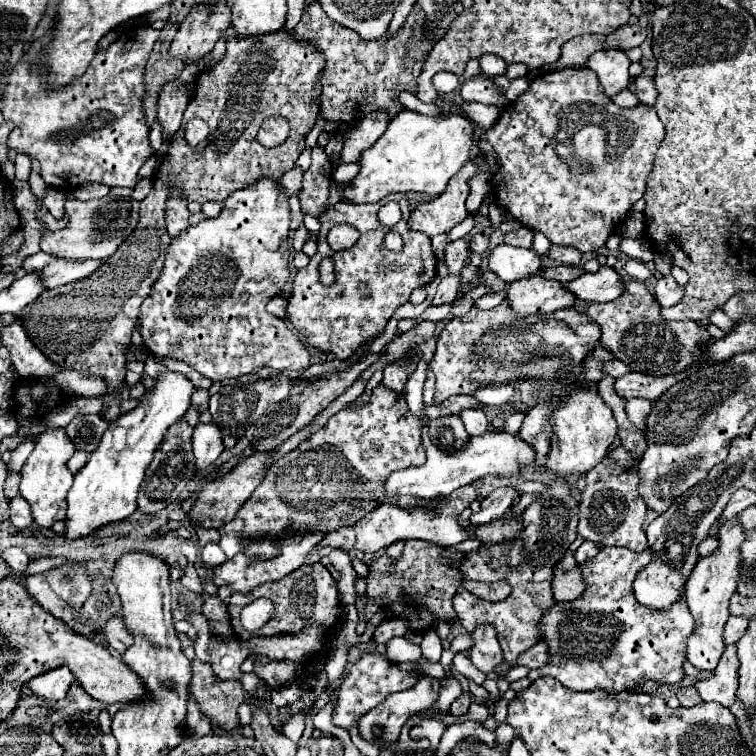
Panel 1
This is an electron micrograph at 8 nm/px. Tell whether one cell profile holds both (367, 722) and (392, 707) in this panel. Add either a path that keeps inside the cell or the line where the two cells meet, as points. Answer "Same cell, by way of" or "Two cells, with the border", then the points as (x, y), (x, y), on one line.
Same cell, by way of (376, 712)

